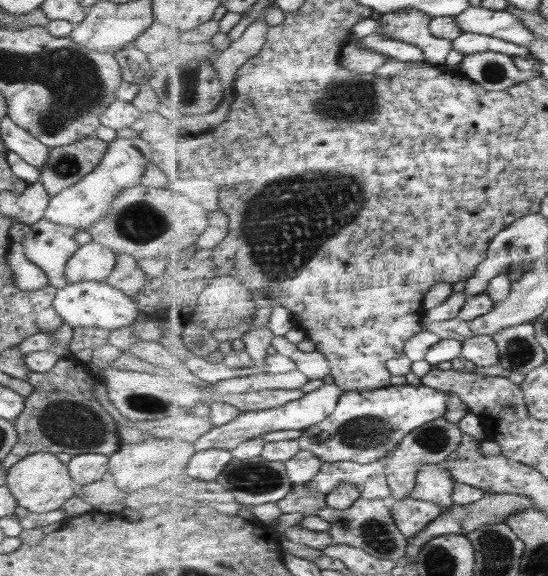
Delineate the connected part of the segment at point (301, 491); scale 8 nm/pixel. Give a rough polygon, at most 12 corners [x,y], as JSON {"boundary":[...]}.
{"boundary":[[298,483],[278,506],[285,514],[318,515],[328,495]]}

